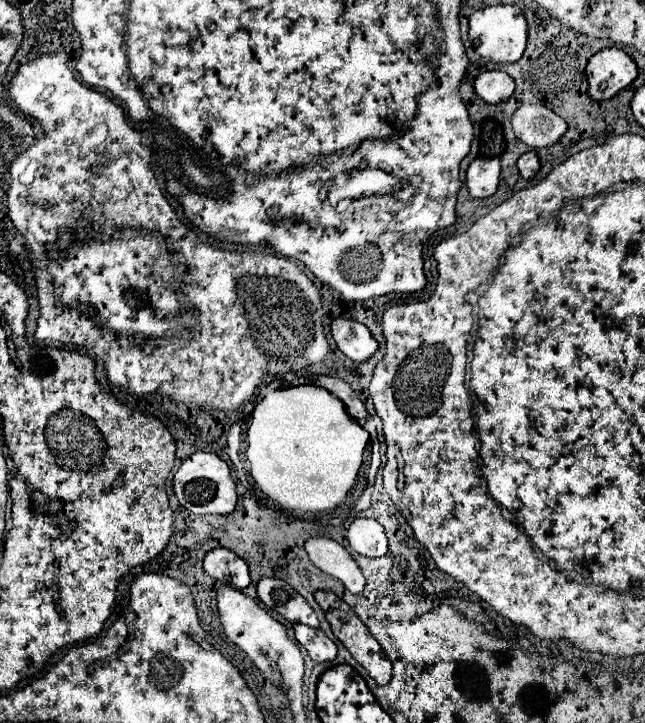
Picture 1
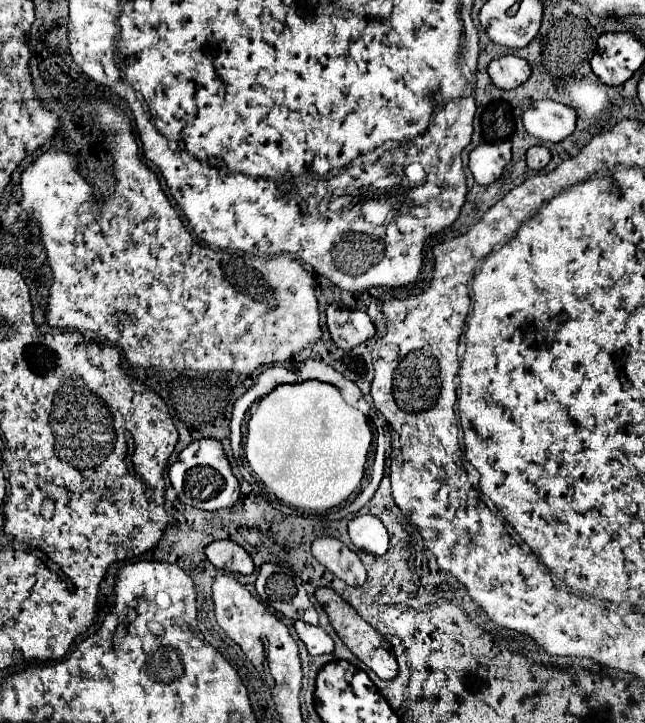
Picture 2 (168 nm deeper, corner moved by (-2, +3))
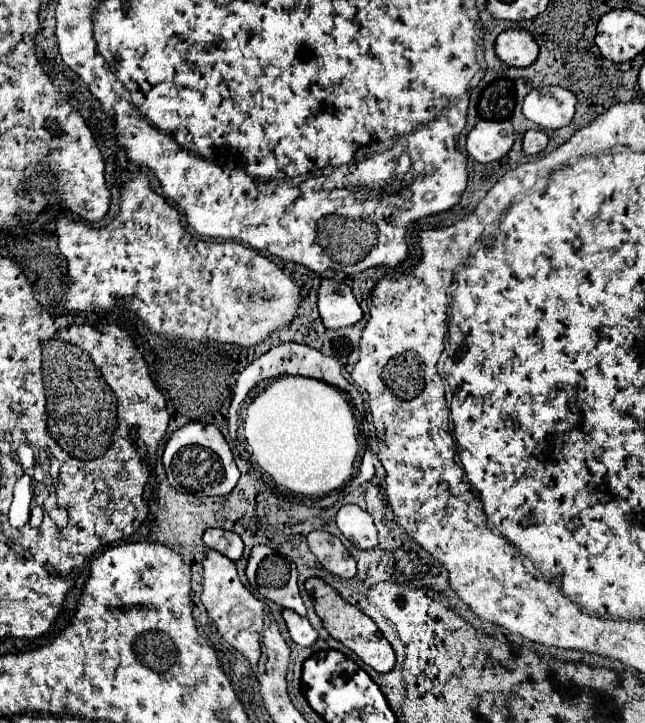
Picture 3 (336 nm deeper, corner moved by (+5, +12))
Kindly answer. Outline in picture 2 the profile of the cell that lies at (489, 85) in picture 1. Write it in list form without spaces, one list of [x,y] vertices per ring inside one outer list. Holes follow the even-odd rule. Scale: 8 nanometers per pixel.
[[[505,55],[501,59],[491,61],[487,71],[489,71],[491,81],[503,91],[511,91],[523,85],[527,77],[531,75],[531,67],[527,65],[527,61],[515,55]]]

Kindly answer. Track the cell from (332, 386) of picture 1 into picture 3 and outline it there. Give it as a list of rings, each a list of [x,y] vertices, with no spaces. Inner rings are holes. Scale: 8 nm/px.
[[[282,342],[278,346],[272,346],[266,354],[262,354],[260,358],[256,358],[250,366],[244,368],[244,372],[238,376],[238,384],[236,384],[236,394],[234,394],[234,400],[232,400],[232,408],[240,408],[240,404],[244,402],[244,398],[248,396],[248,392],[264,382],[264,380],[274,380],[278,378],[280,374],[296,374],[296,376],[308,376],[308,378],[318,378],[322,382],[328,382],[330,386],[336,386],[340,388],[342,392],[346,392],[350,388],[350,382],[342,376],[342,368],[340,364],[330,358],[330,356],[324,356],[322,352],[306,346],[306,344],[296,344],[296,342]]]

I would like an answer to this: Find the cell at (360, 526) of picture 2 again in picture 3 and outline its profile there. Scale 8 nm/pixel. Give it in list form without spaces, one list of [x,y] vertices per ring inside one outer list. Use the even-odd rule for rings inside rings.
[[[346,504],[336,514],[336,524],[340,532],[356,546],[356,548],[374,548],[378,544],[378,534],[372,516],[354,504]]]

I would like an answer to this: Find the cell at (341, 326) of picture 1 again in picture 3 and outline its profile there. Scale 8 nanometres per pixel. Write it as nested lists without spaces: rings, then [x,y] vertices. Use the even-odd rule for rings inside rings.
[[[324,278],[318,288],[318,310],[326,328],[352,326],[362,318],[362,310],[350,286]]]

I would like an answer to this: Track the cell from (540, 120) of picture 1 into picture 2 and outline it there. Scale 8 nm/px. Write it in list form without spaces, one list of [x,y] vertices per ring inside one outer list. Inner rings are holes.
[[[535,101],[523,113],[523,127],[537,139],[563,141],[575,129],[575,111],[557,101]]]

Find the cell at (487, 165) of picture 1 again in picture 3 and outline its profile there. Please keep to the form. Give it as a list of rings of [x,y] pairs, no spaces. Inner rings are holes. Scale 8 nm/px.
[[[480,120],[468,134],[466,148],[476,162],[486,164],[506,156],[512,144],[514,144],[514,128],[512,124],[508,124],[508,120],[502,122]]]

